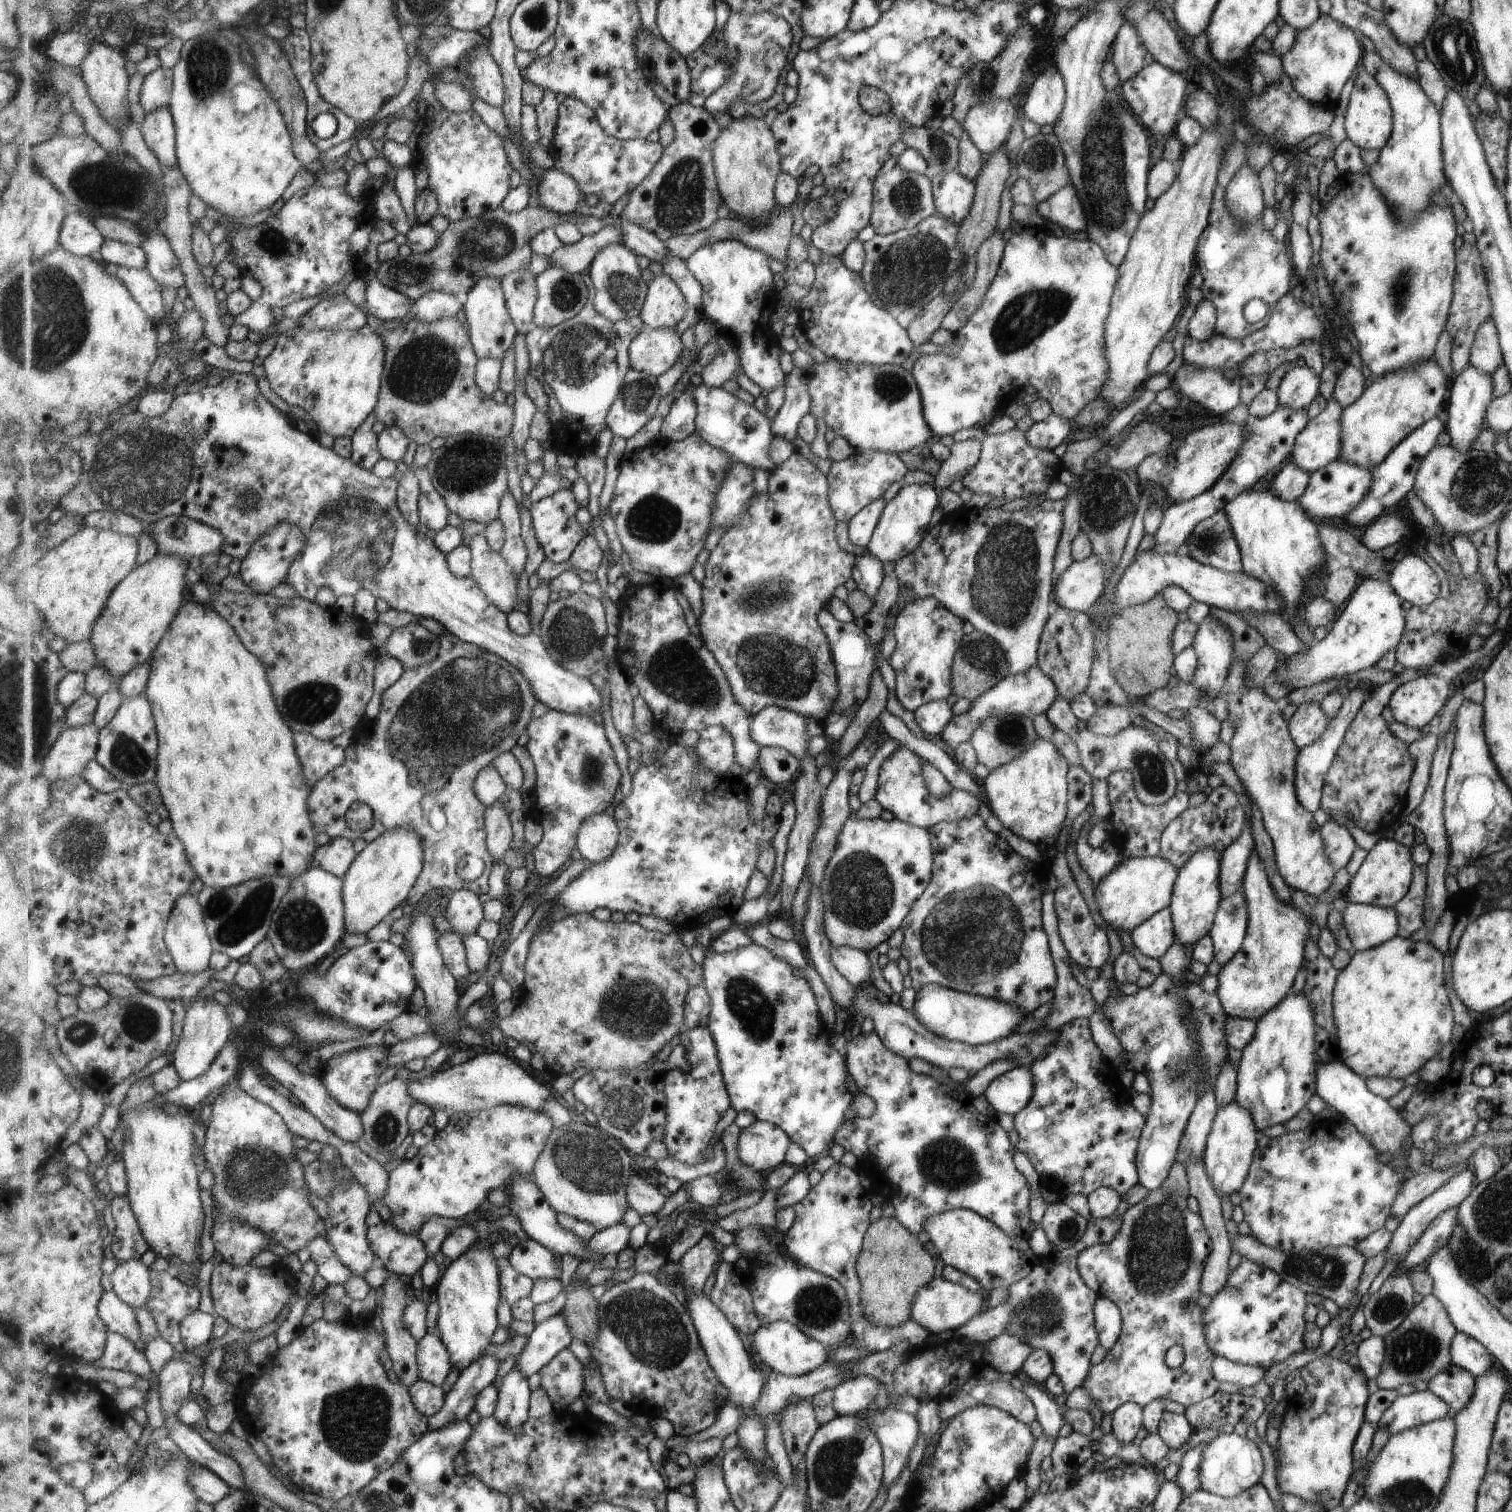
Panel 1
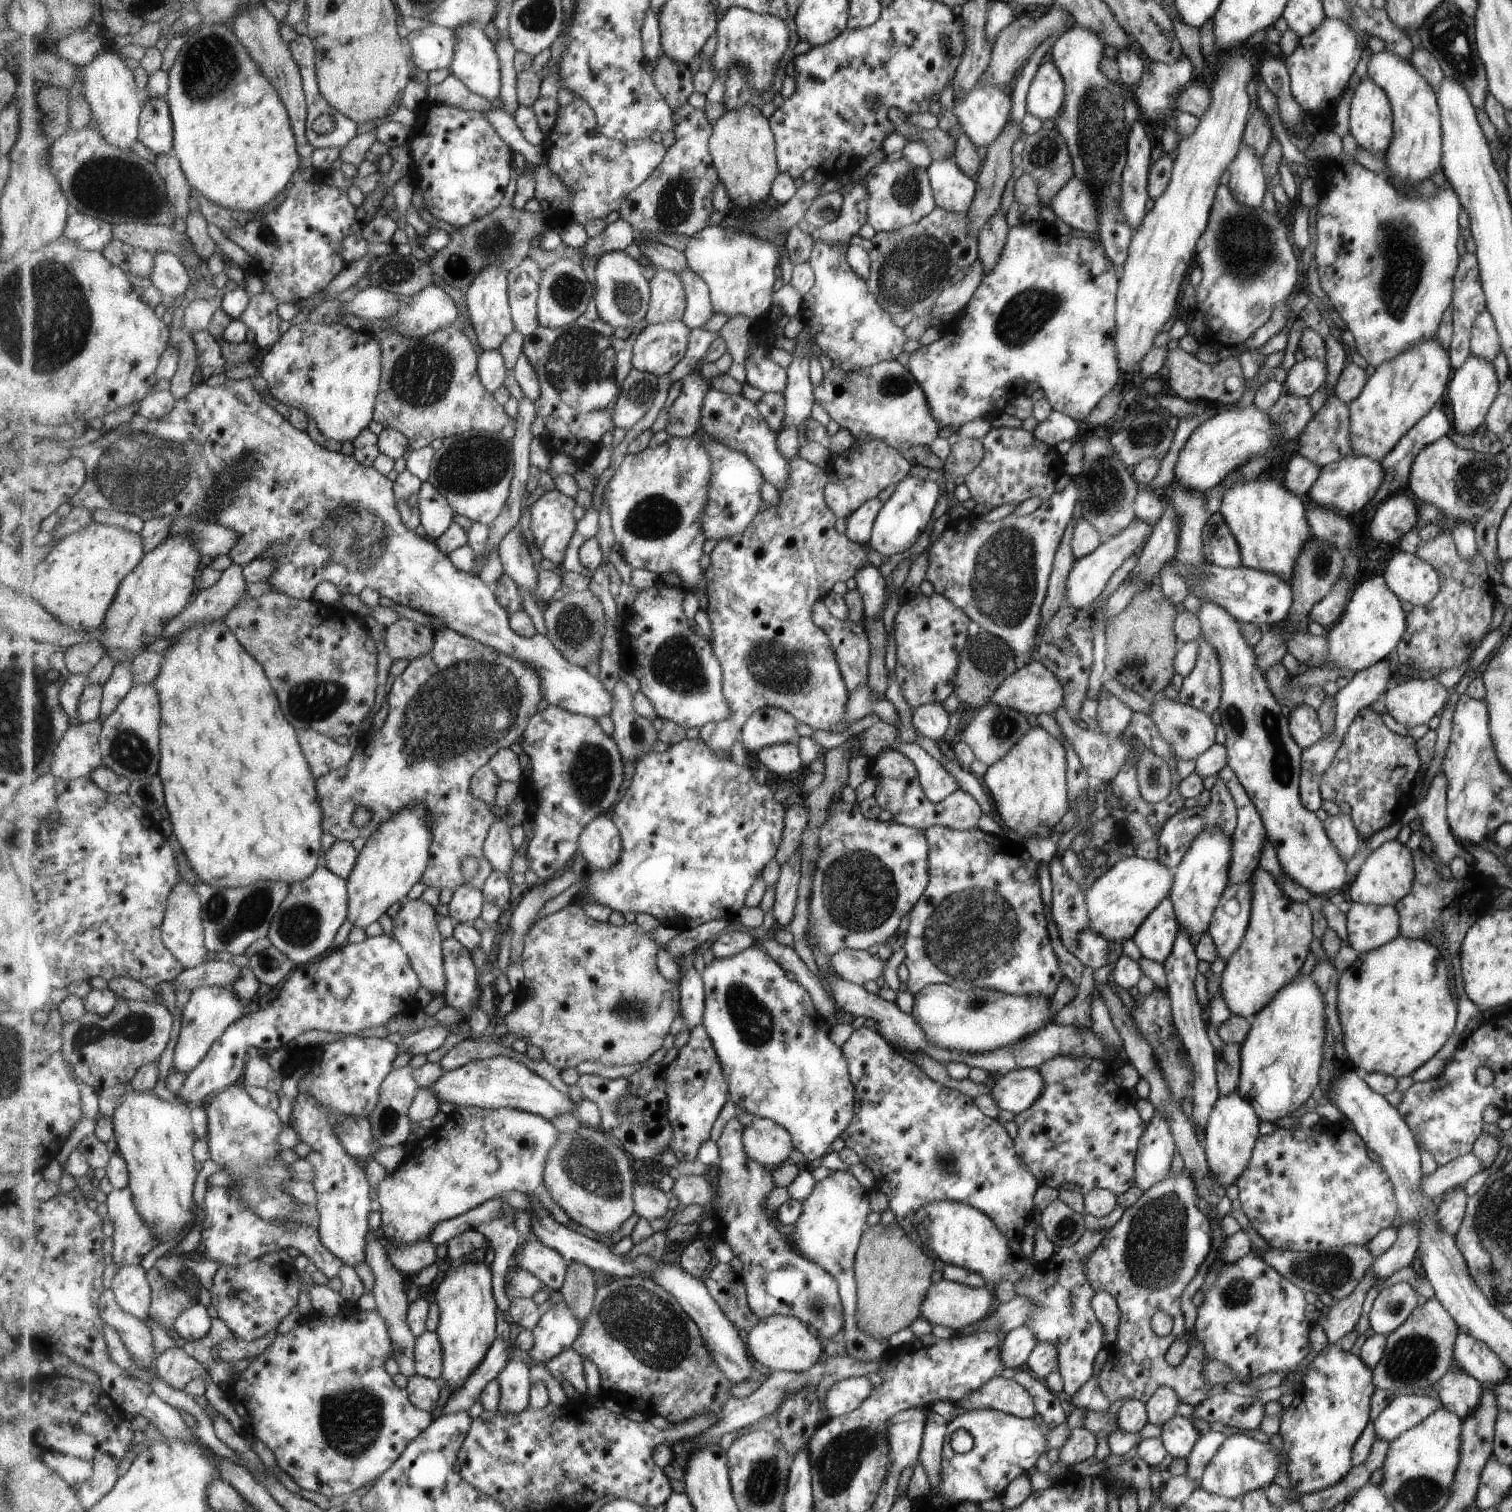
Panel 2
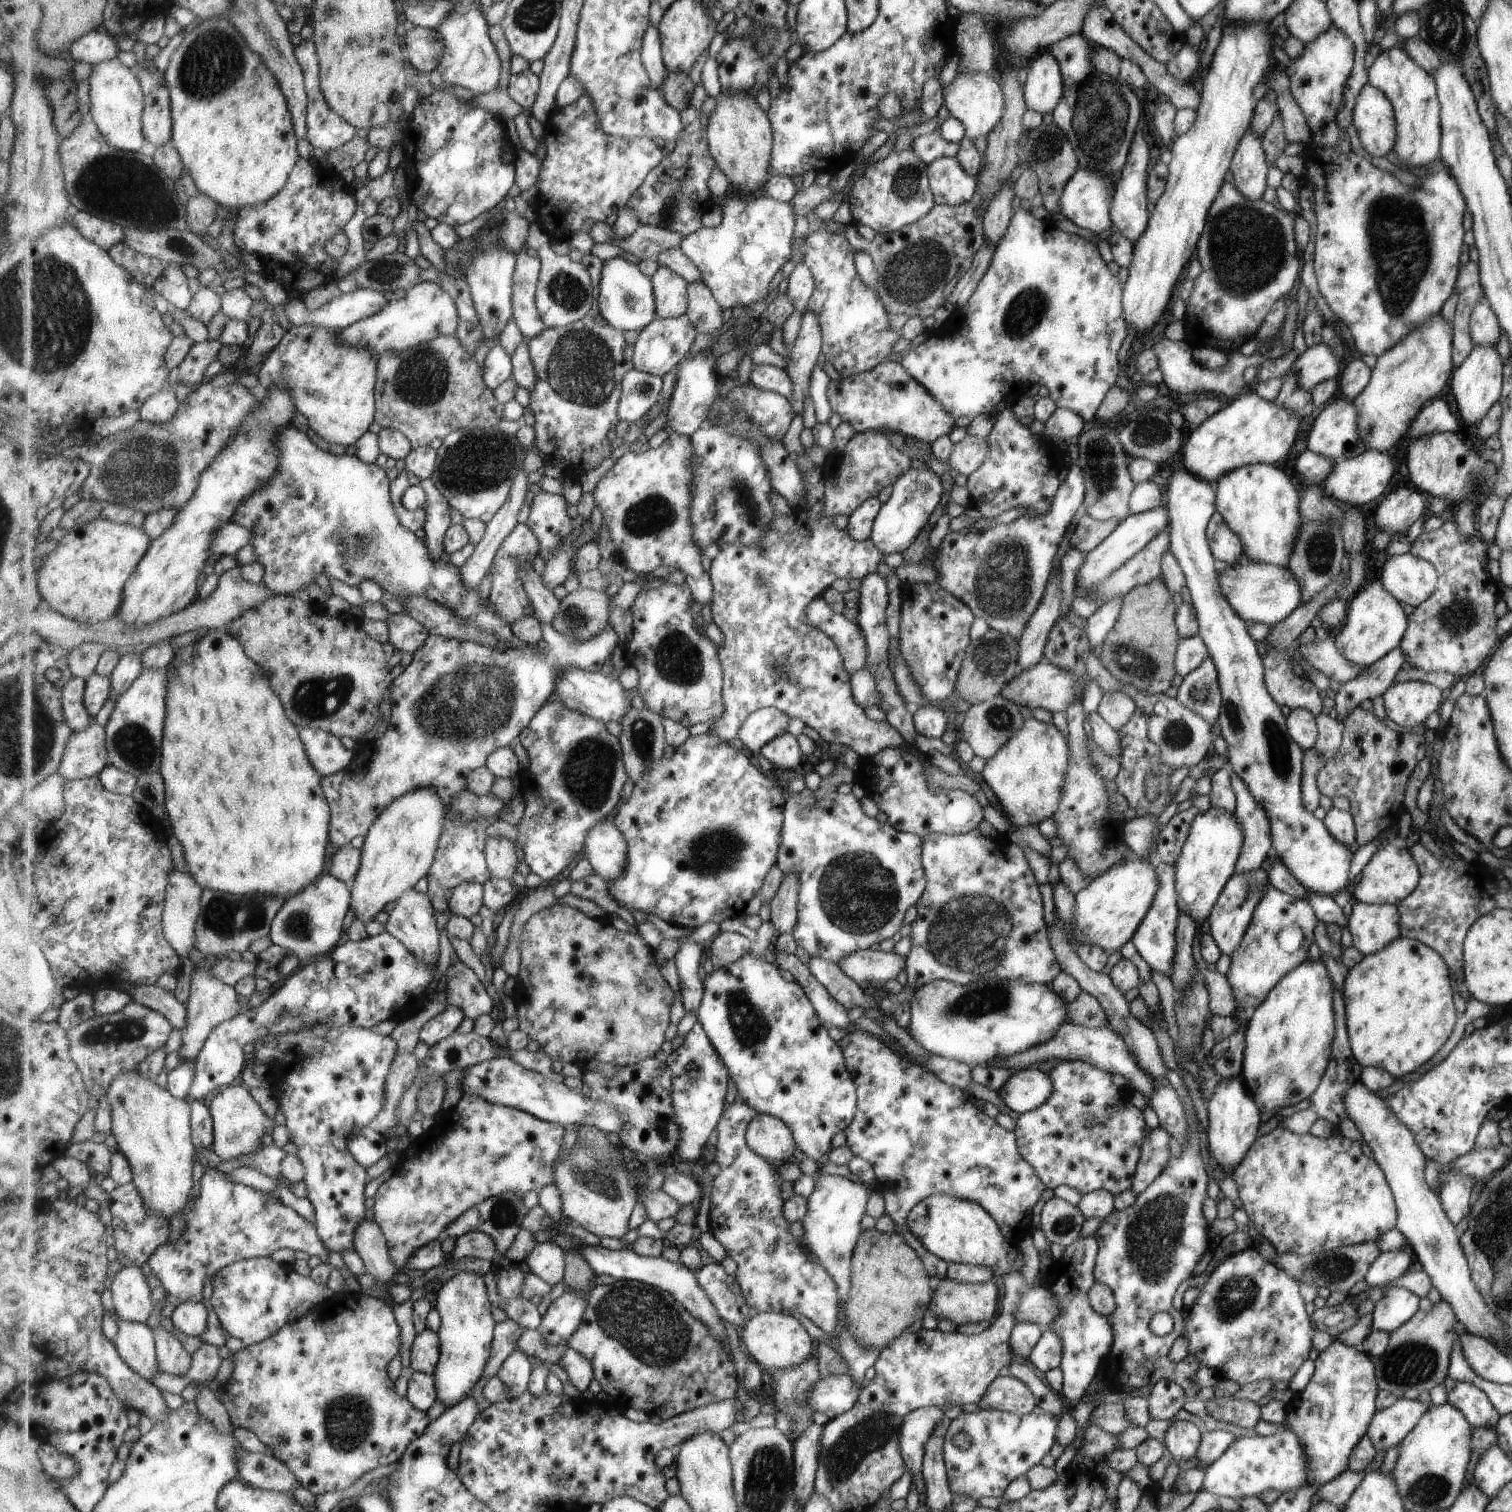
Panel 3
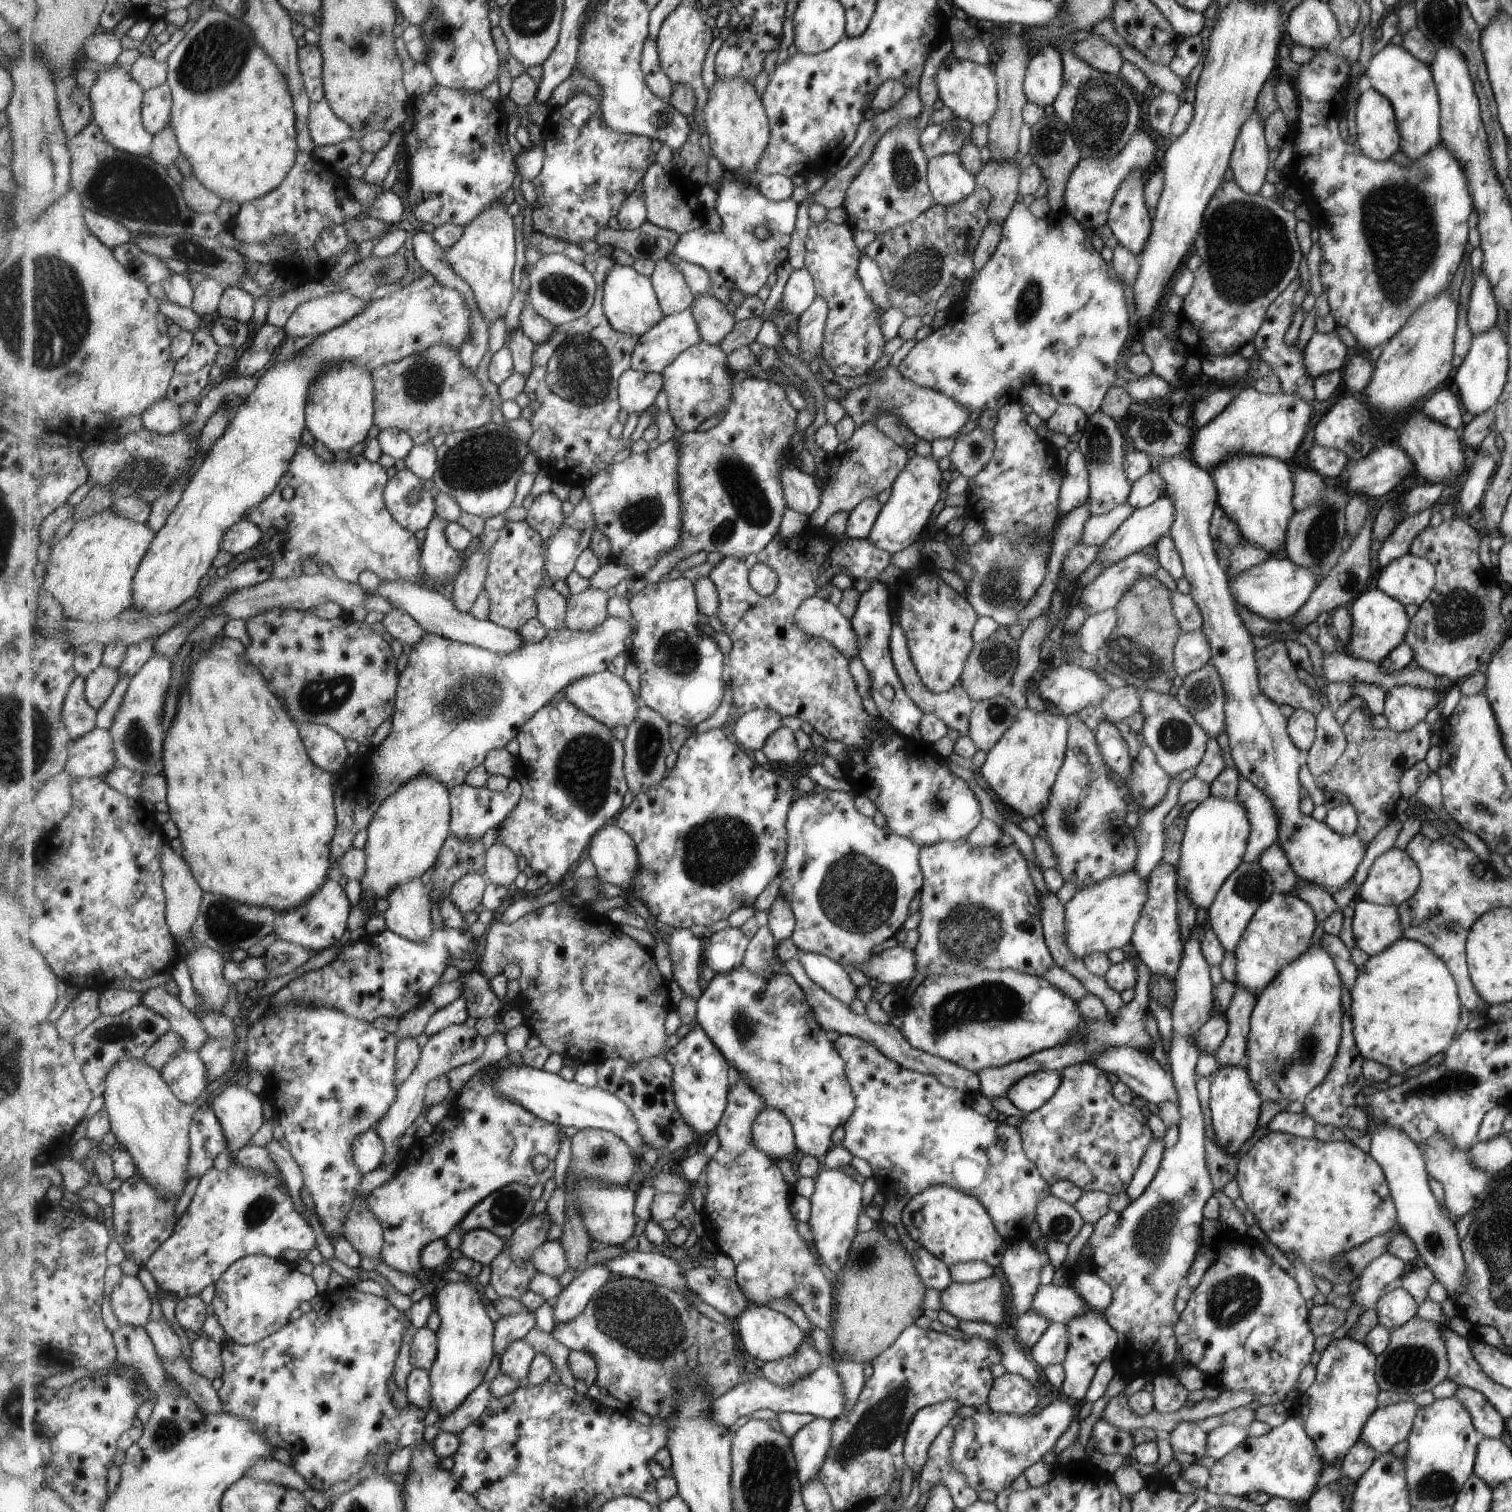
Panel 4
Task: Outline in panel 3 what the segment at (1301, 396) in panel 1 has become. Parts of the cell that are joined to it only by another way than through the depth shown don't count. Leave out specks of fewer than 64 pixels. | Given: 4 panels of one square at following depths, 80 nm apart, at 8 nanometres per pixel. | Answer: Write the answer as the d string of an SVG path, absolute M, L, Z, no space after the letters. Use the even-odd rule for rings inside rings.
M1325 343L1305 349L1290 365L1294 371L1297 386L1310 391L1322 380L1337 376L1339 360Z

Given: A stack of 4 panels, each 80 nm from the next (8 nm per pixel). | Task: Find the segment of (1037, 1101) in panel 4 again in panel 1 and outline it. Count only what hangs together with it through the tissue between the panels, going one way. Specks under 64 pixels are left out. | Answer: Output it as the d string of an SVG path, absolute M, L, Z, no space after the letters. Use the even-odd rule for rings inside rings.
M1016 1067L993 1078L983 1095L996 1113L1015 1115L1029 1102L1033 1080L1028 1067Z

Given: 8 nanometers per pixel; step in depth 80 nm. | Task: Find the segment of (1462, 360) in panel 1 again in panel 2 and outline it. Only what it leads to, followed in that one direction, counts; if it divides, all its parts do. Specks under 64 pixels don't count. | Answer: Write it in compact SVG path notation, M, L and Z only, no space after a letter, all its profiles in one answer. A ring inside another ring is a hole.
M1466 251L1459 257L1458 270L1454 274L1454 301L1450 302L1452 313L1452 335L1448 346L1451 366L1459 369L1465 364L1470 354L1470 334L1477 316L1486 308L1485 291L1482 289L1481 275L1478 271L1477 256Z

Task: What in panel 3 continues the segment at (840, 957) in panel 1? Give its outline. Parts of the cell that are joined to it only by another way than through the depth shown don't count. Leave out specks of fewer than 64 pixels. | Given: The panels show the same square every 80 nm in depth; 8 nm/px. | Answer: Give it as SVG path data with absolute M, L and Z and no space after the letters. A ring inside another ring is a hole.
M858 950L839 959L839 970L857 984L867 980L872 985L883 984L904 970L905 957L893 952Z

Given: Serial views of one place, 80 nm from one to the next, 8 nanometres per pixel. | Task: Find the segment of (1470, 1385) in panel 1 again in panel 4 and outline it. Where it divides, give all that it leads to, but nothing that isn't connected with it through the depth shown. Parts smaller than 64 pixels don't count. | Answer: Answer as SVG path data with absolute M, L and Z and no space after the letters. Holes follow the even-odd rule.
M1457 1387L1453 1396L1468 1410L1471 1422L1479 1434L1490 1439L1500 1438L1505 1431L1505 1419L1484 1394L1467 1387Z

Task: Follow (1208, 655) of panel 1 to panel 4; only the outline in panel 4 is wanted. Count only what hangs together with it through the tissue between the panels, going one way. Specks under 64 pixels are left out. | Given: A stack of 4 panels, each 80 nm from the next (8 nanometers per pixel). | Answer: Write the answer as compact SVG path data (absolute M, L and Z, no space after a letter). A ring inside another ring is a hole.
M1205 663L1201 668L1182 677L1182 683L1174 696L1193 715L1209 737L1223 730L1226 696L1221 678L1213 664Z

